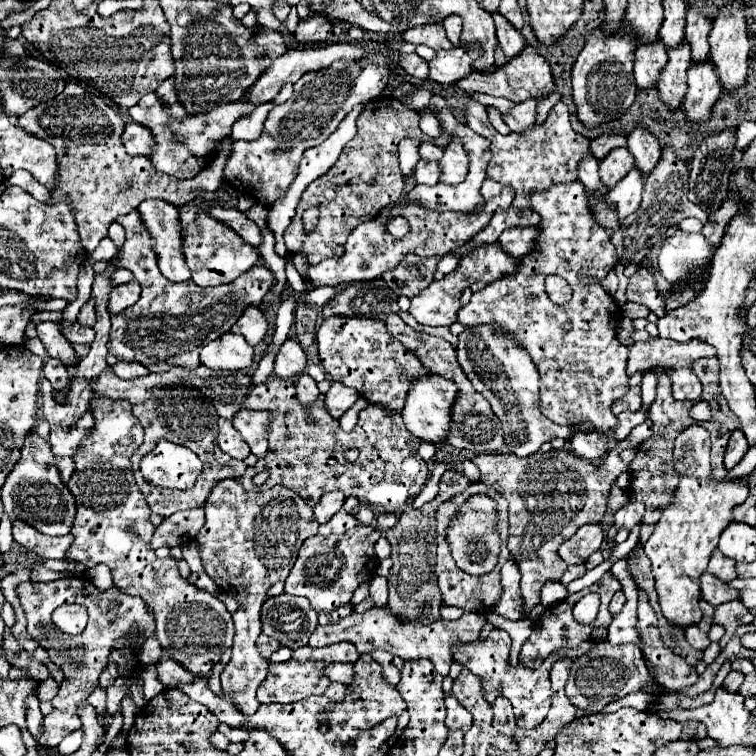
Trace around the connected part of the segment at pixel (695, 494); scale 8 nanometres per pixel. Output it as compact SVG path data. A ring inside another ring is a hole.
M694 425L676 437L674 467L680 473L680 485L674 503L664 509L652 537L644 543L644 553L652 561L656 577L658 603L668 623L686 629L702 621L700 611L700 575L706 571L712 551L718 547L720 533L734 521L732 509L742 505L748 497L744 479L714 481L710 477L710 435L704 427Z

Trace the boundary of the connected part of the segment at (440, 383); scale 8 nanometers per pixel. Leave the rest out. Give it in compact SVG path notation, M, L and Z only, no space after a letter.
M426 375L420 377L414 385L410 385L410 393L406 399L406 407L402 411L402 419L406 429L414 433L420 441L426 443L444 443L448 433L450 433L450 423L452 423L452 407L456 401L456 395L460 393L458 385L454 381L448 381L440 375Z

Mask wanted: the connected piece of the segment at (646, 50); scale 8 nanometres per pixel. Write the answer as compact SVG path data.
M660 41L636 49L634 79L636 79L636 85L640 91L656 87L666 61L668 61L666 47Z

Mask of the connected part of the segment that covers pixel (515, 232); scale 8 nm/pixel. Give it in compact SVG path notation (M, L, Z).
M512 227L498 237L498 243L508 255L518 259L530 253L530 249L534 249L534 233L538 233L536 227L526 227L526 229Z

